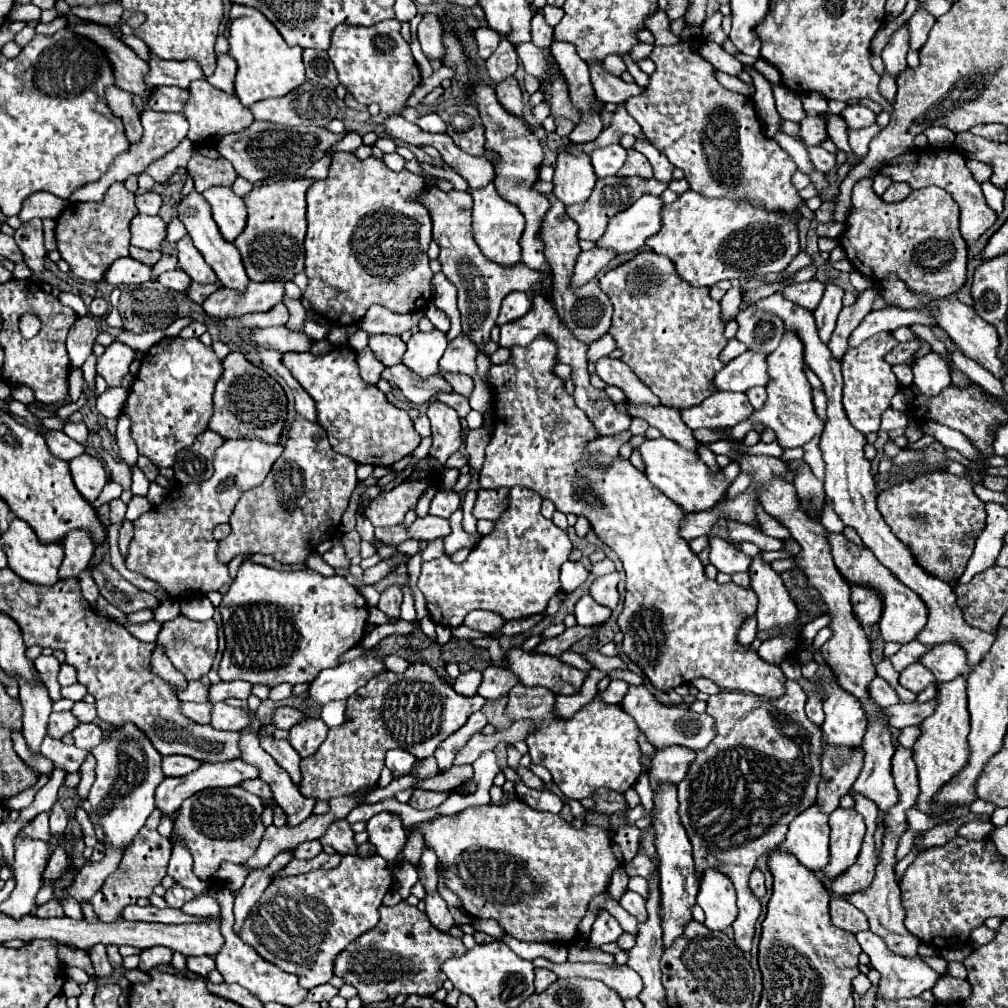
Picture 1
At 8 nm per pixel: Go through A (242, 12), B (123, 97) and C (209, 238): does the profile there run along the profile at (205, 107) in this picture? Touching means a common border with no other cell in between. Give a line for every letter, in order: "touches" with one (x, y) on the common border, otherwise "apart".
A: touches (240, 101)
B: apart
C: apart

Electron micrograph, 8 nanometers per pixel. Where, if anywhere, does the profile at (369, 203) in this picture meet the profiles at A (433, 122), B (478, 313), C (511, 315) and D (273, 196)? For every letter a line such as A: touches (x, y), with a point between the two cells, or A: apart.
A: apart
B: touches (426, 211)
C: apart
D: touches (306, 226)

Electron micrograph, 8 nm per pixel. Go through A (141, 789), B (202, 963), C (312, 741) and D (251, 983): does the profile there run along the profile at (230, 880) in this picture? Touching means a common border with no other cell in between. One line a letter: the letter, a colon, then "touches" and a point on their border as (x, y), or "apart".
A: apart
B: apart
C: apart
D: touches (225, 887)

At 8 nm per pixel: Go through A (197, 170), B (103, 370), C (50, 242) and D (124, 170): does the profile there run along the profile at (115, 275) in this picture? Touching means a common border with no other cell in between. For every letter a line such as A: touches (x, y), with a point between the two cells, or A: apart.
A: apart
B: apart
C: apart
D: apart

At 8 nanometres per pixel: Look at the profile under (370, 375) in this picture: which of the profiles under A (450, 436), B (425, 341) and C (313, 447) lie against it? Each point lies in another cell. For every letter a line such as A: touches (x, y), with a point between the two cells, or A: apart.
A: apart
B: apart
C: apart

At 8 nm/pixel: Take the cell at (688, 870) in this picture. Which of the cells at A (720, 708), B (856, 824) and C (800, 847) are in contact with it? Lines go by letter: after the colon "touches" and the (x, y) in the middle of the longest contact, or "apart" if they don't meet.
A: touches (686, 832)
B: apart
C: apart

